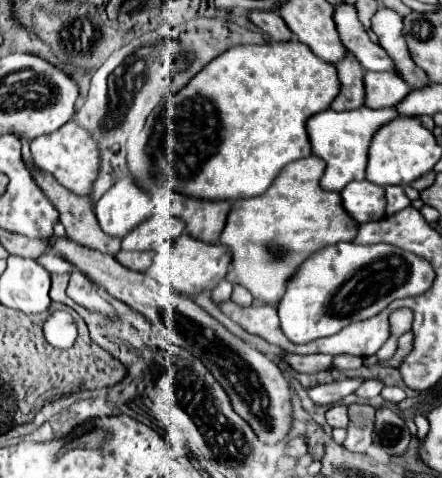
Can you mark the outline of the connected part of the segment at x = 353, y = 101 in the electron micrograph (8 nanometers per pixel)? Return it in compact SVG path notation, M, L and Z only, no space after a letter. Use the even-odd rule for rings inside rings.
M346 53L338 63L338 77L342 83L340 95L332 103L334 111L348 111L348 109L358 109L364 105L364 67L352 53Z

